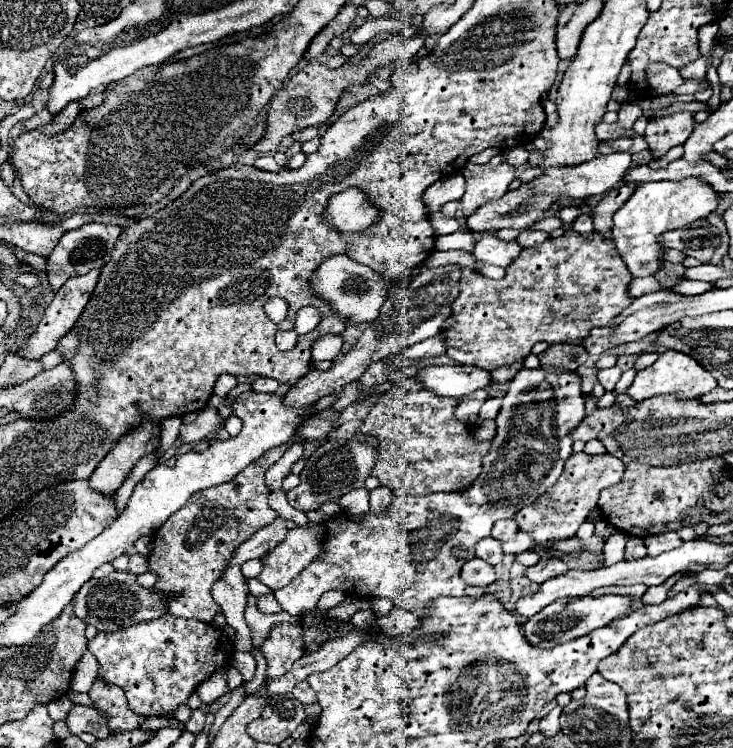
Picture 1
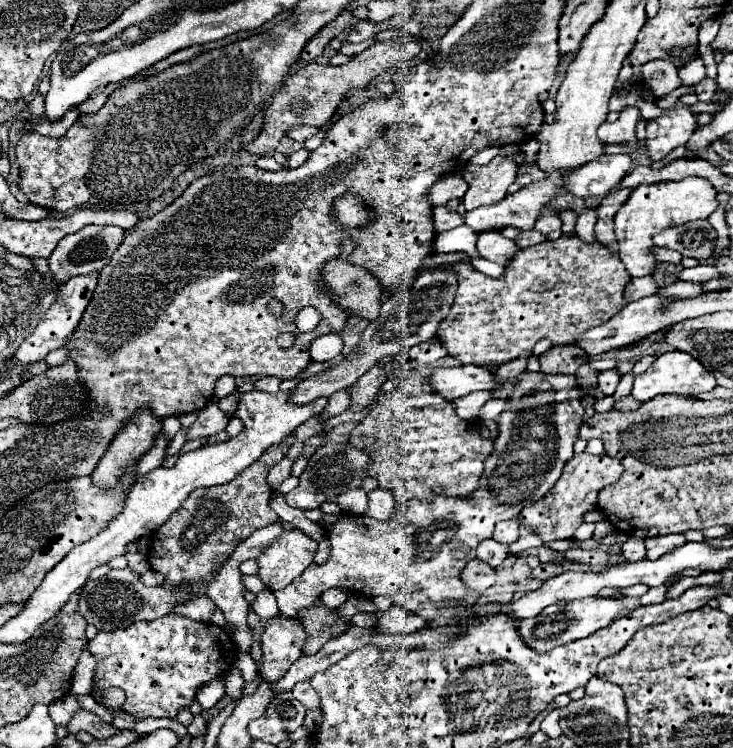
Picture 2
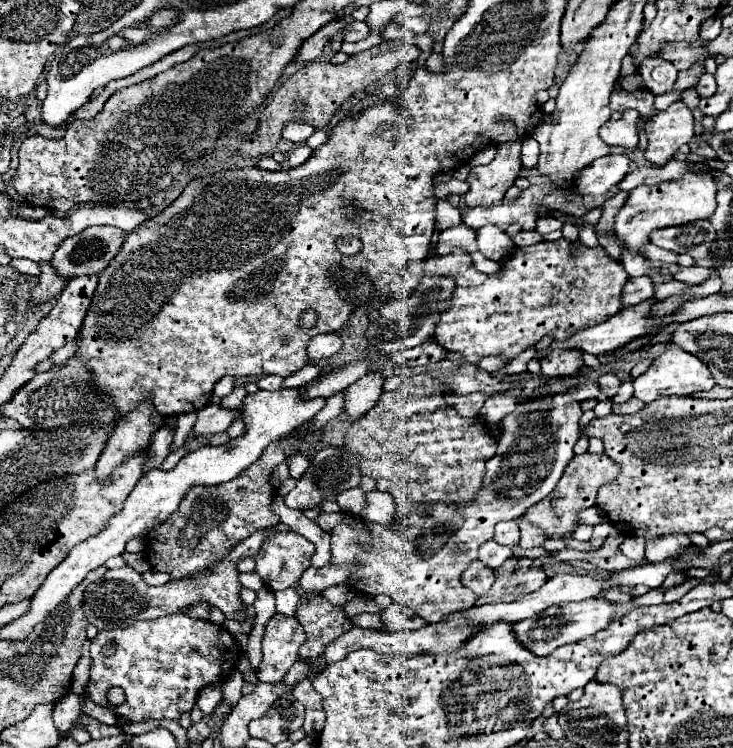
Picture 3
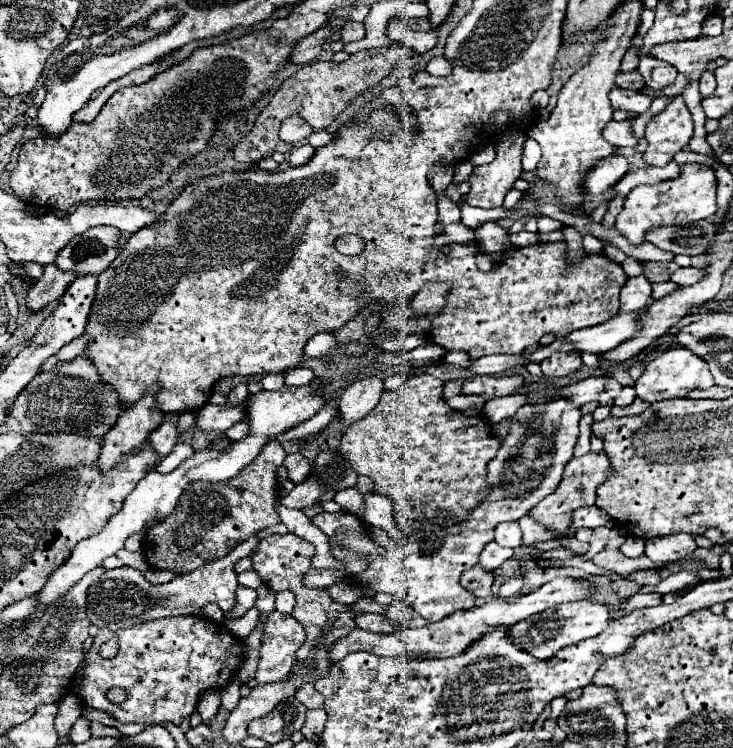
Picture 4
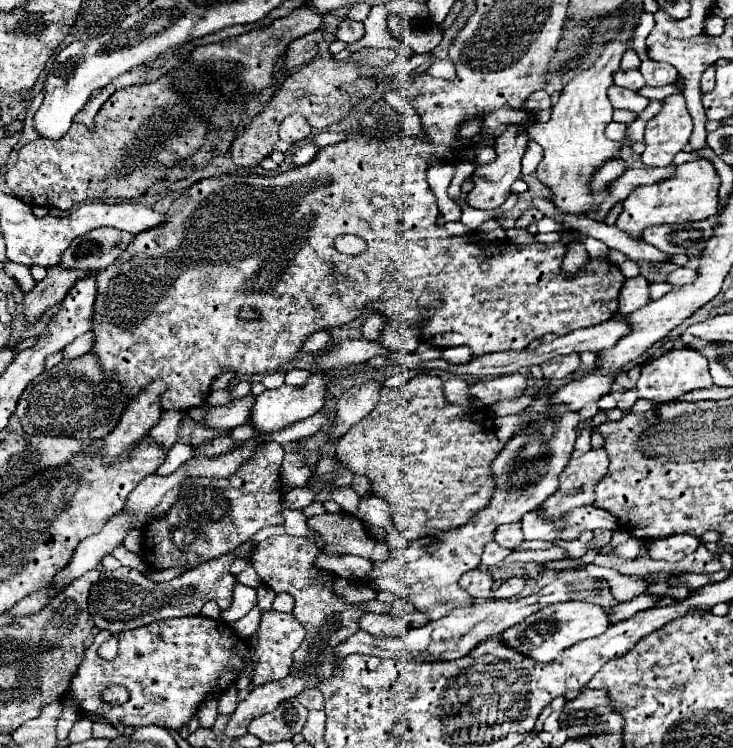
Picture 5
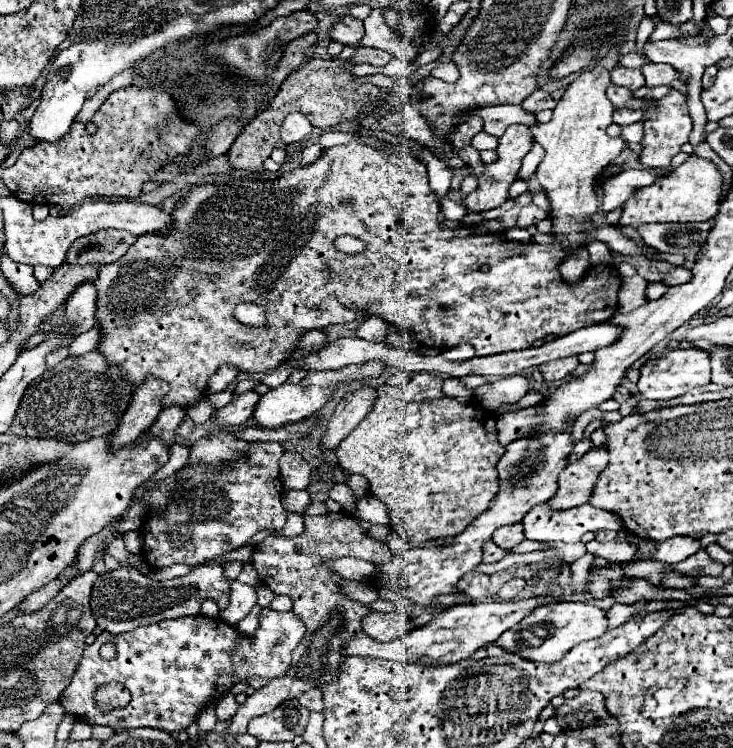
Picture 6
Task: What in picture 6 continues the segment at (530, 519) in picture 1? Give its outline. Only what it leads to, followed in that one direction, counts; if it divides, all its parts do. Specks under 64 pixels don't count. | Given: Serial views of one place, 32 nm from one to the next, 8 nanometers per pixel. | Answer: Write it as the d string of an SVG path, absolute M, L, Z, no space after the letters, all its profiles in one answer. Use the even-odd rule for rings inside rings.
M606 446L590 448L580 460L570 462L564 472L560 472L558 478L558 492L548 502L556 510L574 508L578 504L586 504L592 494L592 486L596 482L596 476L608 466L608 450Z

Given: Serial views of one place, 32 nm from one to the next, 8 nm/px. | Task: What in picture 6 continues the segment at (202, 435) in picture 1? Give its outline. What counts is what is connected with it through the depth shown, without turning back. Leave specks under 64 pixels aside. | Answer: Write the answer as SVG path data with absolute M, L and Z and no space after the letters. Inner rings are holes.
M254 390L234 394L234 400L226 408L216 410L214 416L218 420L218 426L226 428L226 426L244 424L252 416L252 408L256 408L256 400L260 400L260 394Z

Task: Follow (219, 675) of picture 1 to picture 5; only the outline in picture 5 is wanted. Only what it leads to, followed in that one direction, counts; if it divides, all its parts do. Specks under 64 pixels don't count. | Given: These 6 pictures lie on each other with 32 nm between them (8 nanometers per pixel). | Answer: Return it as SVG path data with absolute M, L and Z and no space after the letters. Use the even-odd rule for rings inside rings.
M208 698L208 700L200 706L200 710L198 710L196 716L198 716L202 728L212 728L212 726L214 726L214 720L216 720L216 716L218 716L216 706L218 706L218 698Z

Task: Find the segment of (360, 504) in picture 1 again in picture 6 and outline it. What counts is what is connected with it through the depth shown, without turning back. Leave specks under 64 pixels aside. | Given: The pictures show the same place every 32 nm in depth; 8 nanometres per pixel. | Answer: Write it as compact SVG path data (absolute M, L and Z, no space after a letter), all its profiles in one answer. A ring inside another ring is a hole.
M334 484L330 490L328 490L328 496L336 502L340 502L344 508L352 508L354 502L356 502L356 496L352 494L352 490L346 486L346 484Z

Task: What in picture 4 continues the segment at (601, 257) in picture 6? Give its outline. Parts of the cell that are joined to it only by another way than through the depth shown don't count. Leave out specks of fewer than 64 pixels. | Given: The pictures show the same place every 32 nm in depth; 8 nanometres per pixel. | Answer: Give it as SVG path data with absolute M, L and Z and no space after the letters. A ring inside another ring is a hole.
M586 234L584 236L584 250L588 254L604 254L604 244L598 238L594 238L592 234Z

